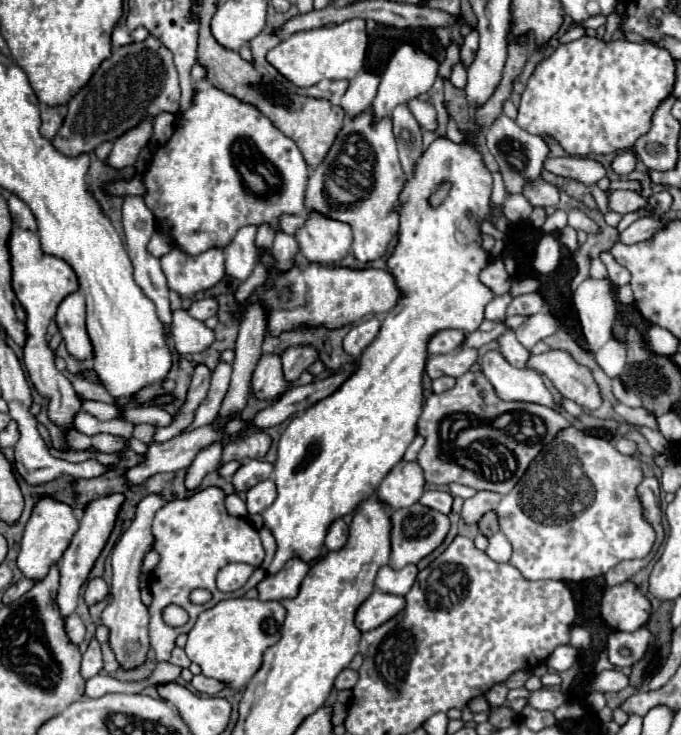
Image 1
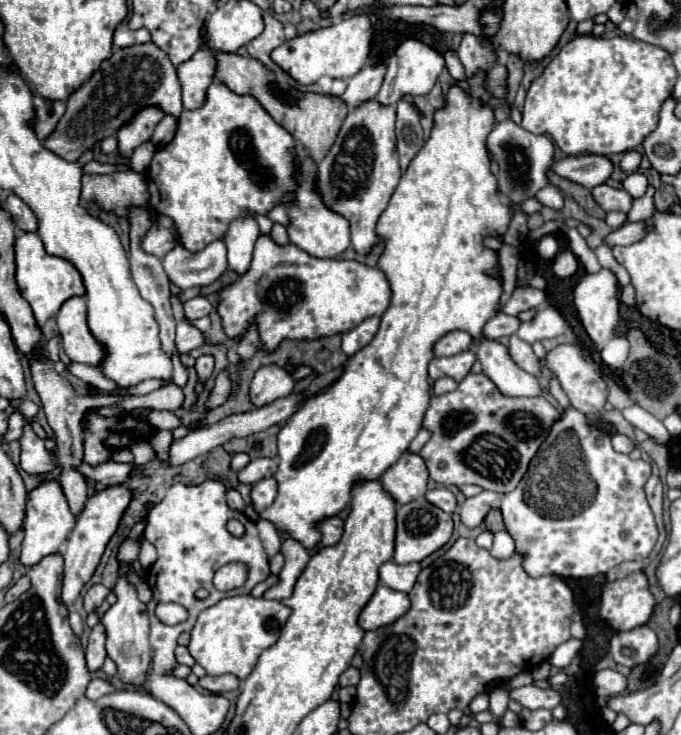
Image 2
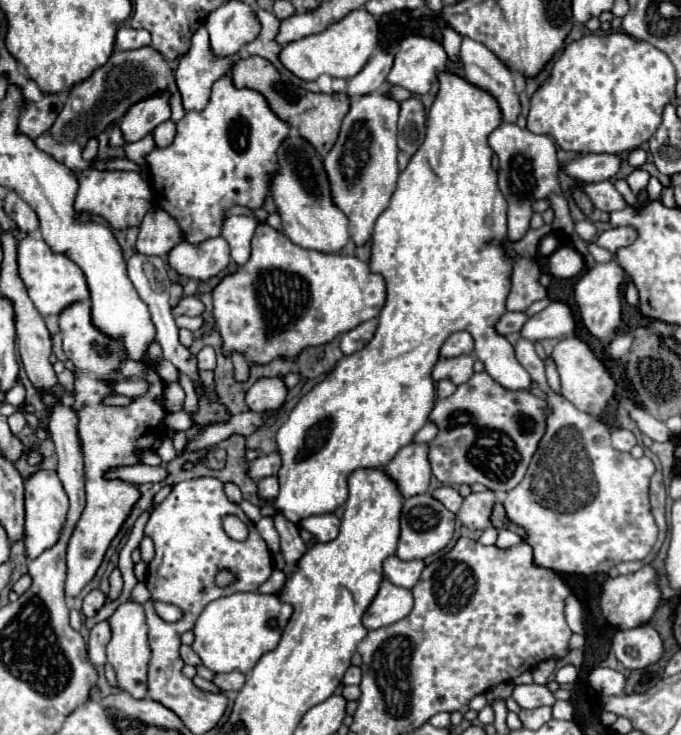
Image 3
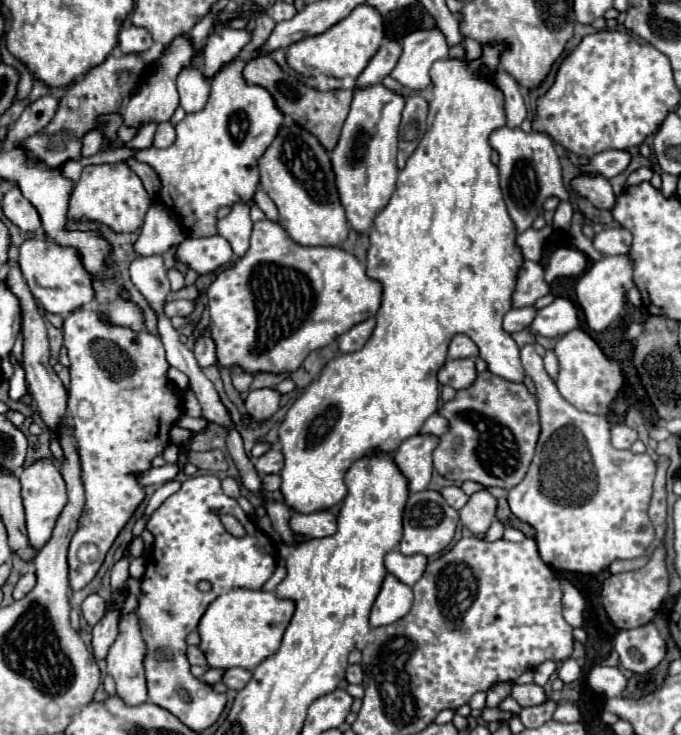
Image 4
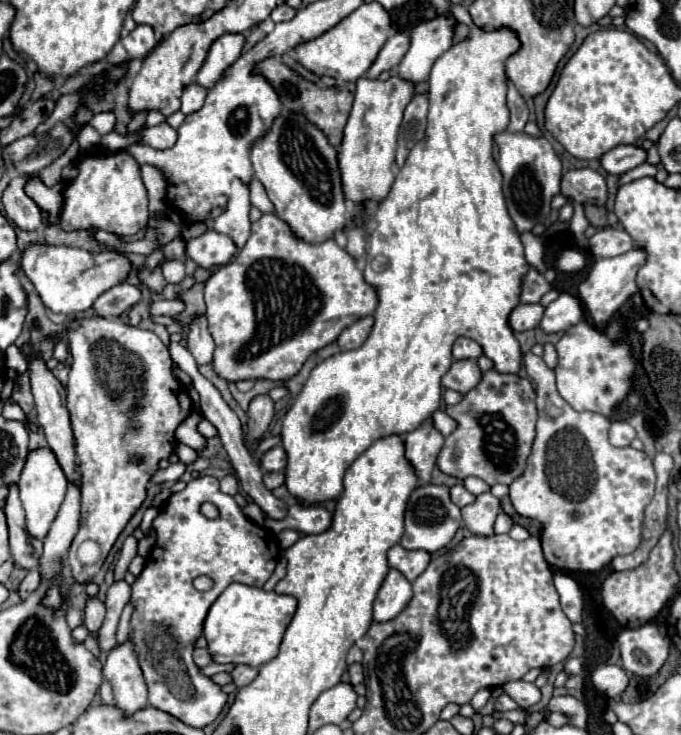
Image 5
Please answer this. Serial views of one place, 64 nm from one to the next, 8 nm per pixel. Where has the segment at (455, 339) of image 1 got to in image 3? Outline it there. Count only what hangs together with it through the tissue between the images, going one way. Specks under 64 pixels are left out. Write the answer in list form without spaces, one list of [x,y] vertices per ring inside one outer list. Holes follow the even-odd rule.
[[[454,332],[442,344],[440,356],[450,358],[450,356],[460,356],[460,354],[472,354],[472,350],[474,350],[474,338],[468,332]]]

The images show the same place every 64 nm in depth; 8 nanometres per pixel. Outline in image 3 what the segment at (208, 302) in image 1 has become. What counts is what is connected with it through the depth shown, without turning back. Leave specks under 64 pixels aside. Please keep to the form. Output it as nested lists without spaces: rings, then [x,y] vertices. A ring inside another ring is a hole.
[[[190,296],[190,298],[182,298],[178,308],[174,308],[174,316],[186,314],[186,316],[200,316],[204,312],[204,304],[200,302],[198,296]]]

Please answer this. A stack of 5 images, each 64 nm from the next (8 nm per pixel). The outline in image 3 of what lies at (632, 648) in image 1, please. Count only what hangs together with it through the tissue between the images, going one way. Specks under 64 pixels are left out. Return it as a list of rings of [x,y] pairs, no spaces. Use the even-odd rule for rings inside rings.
[[[650,624],[632,630],[618,630],[612,638],[612,648],[618,662],[630,670],[642,670],[654,664],[664,652],[662,640]]]

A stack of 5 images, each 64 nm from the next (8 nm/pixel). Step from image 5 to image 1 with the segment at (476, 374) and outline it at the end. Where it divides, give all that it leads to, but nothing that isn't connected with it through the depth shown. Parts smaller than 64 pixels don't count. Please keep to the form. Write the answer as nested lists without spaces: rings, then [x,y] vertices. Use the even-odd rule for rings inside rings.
[[[458,348],[448,354],[440,354],[430,358],[426,364],[426,374],[434,380],[440,376],[452,376],[458,378],[470,370],[470,366],[476,362],[478,352],[474,348]]]

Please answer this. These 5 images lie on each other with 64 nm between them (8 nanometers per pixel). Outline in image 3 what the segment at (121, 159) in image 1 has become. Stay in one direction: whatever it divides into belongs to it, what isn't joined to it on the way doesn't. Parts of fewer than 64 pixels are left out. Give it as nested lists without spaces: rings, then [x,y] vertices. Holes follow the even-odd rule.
[[[154,96],[154,100],[142,100],[142,104],[136,104],[126,112],[126,116],[120,120],[120,130],[126,144],[142,140],[146,134],[150,134],[158,124],[170,118],[170,106],[166,104],[166,96]]]

